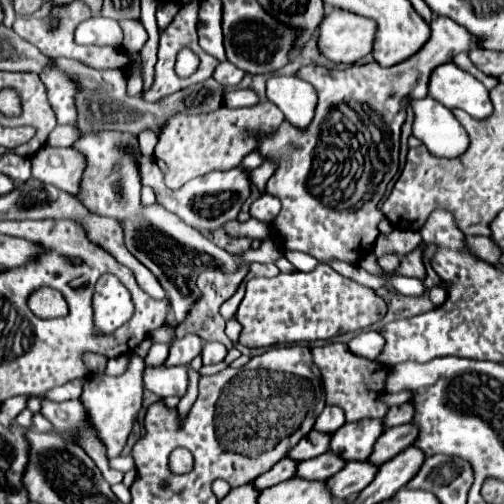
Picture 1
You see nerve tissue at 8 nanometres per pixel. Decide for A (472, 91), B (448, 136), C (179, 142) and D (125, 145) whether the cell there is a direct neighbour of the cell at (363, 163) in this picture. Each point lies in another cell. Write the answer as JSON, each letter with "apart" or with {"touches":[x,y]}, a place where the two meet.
{"A":{"touches":[431,73]},"B":{"touches":[417,98]},"C":{"touches":[266,133]},"D":{"touches":[279,242]}}

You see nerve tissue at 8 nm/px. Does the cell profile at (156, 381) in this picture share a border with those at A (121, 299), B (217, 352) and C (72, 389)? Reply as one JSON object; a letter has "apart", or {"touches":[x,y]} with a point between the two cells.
{"A":"apart","B":"apart","C":"apart"}

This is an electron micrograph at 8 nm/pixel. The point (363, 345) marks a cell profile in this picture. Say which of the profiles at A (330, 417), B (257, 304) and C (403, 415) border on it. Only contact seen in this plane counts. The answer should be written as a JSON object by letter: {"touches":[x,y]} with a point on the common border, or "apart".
{"A":"apart","B":{"touches":[363,329]},"C":"apart"}

